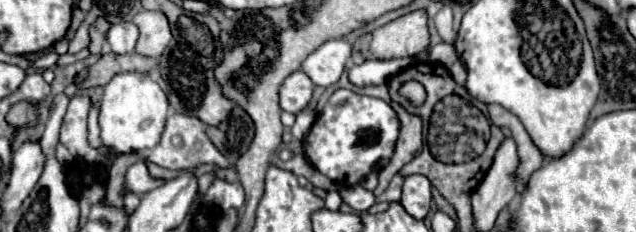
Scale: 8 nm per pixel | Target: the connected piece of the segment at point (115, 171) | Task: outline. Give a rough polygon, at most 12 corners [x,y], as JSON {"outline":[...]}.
{"outline":[[139,152],[117,154],[109,168],[109,204],[123,204],[125,172]]}

